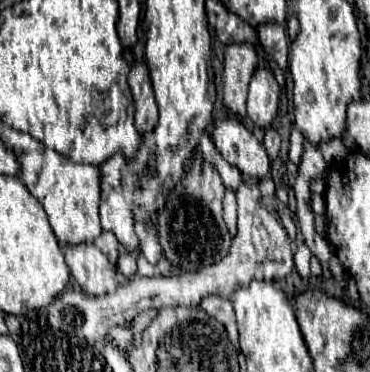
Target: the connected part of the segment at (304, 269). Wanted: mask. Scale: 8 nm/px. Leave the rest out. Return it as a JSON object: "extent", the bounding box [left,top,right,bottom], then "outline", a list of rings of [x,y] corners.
{"extent":[294,244,312,280],"outline":[[[300,244],[298,250],[296,250],[296,254],[294,254],[296,270],[298,270],[298,274],[300,274],[304,280],[310,278],[310,256],[312,256],[312,252],[308,250],[306,244]]]}

